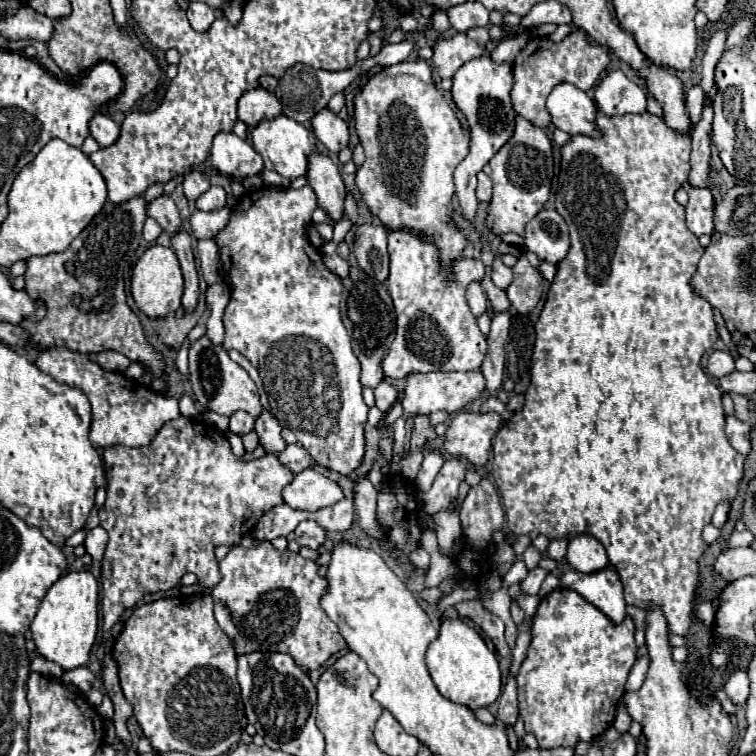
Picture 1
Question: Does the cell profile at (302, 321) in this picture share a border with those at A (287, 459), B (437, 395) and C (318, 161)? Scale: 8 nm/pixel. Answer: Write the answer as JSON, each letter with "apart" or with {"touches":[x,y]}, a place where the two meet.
{"A":{"touches":[306,451]},"B":"apart","C":{"touches":[313,192]}}

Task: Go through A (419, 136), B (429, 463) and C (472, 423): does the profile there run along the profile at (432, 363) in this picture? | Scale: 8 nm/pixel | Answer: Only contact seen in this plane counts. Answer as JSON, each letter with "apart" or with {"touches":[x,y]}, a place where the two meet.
{"A":{"touches":[440,253]},"B":"apart","C":"apart"}

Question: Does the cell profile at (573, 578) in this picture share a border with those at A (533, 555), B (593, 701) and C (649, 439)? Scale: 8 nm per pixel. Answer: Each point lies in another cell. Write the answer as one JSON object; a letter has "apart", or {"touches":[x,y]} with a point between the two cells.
{"A":"apart","B":{"touches":[594,605]},"C":{"touches":[621,582]}}

